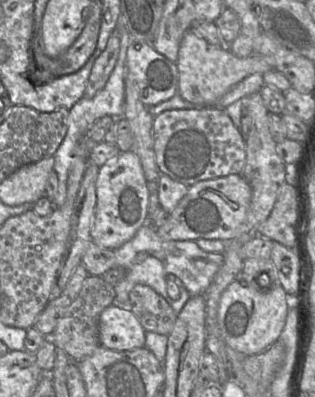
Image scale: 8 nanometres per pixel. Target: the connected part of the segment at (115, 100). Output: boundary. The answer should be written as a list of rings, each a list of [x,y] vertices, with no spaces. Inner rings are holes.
[[[119,19],[117,21],[118,34],[120,38],[119,55],[114,69],[112,70],[106,84],[102,89],[96,92],[91,98],[80,98],[70,109],[68,115],[68,129],[67,133],[58,147],[57,151],[53,155],[54,157],[54,172],[58,177],[58,191],[54,198],[49,198],[55,207],[61,207],[66,201],[67,194],[67,178],[68,169],[74,156],[74,149],[77,143],[86,136],[86,129],[89,125],[92,125],[97,119],[102,116],[110,115],[113,118],[124,117],[124,102],[125,102],[125,61],[126,52],[131,38],[127,31],[120,27]]]

